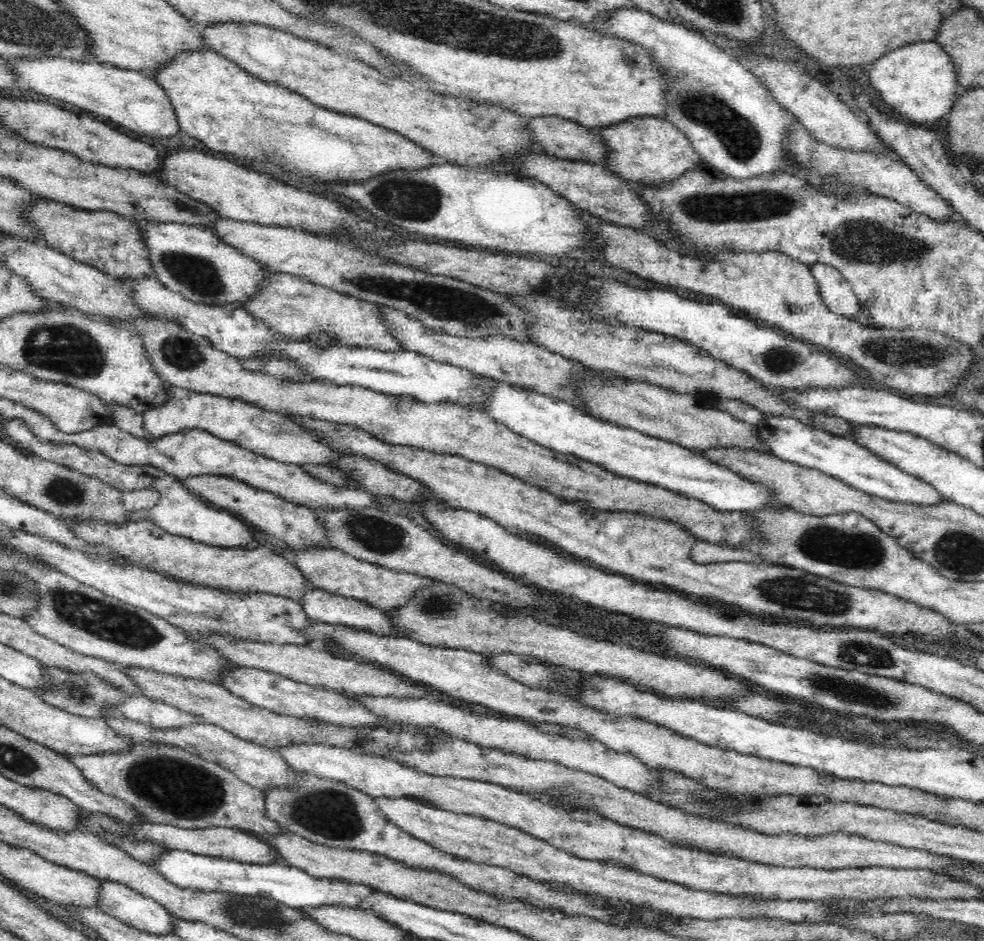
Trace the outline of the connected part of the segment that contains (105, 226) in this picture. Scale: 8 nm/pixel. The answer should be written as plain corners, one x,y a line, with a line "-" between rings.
43,200
30,212
30,221
42,229
47,246
58,249
77,261
102,270
104,273
134,283
141,279
157,278
146,237
135,219
119,215
112,210
86,211

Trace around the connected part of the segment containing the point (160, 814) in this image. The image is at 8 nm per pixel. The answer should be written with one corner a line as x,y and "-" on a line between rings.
138,744
125,754
66,757
74,761
84,777
98,789
132,803
154,824
188,829
223,827
270,838
289,832
288,827
268,817
266,795
262,790
240,780
222,765
178,747
156,749

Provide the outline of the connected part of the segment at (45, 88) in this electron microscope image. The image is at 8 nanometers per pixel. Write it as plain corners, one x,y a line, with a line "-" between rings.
63,58
40,60
10,60
20,75
20,84
30,90
76,105
82,113
89,113
101,120
110,120
136,134
158,138
172,138
180,134
181,123
168,91
150,75
141,71
120,69
116,66
90,62
76,62

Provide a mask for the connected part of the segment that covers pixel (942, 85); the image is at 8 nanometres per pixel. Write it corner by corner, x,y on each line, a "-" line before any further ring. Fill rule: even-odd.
938,42
906,44
884,54
873,62
873,68
864,72
866,84
878,102
892,114
912,122
945,122
954,110
960,81
952,57

